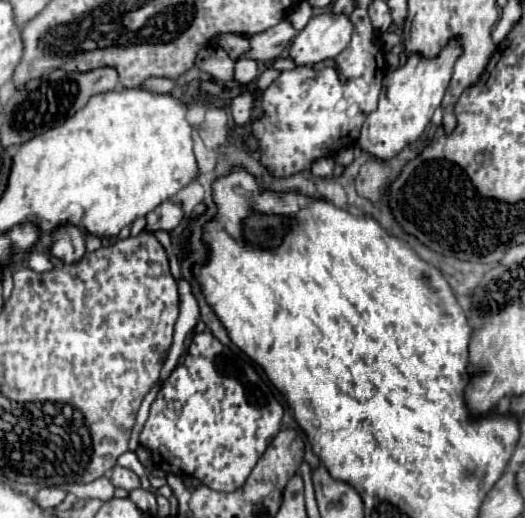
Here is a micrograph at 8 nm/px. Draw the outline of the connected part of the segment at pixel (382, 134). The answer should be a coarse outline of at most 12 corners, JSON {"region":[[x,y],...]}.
{"region":[[461,46],[385,76],[357,146],[379,160],[425,132]]}

